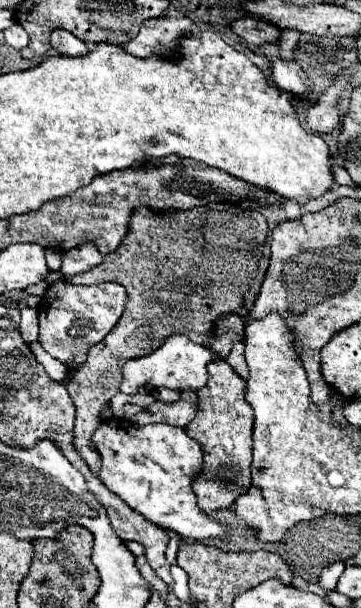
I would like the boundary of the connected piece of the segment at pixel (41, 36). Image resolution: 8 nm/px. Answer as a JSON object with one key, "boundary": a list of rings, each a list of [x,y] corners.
{"boundary":[[[17,16],[17,22],[27,30],[27,34],[31,36],[31,42],[27,48],[21,50],[21,54],[25,58],[41,58],[47,50],[49,50],[49,34],[53,28],[49,26],[43,26],[43,24],[35,24],[35,22],[29,22],[25,16]]]}

